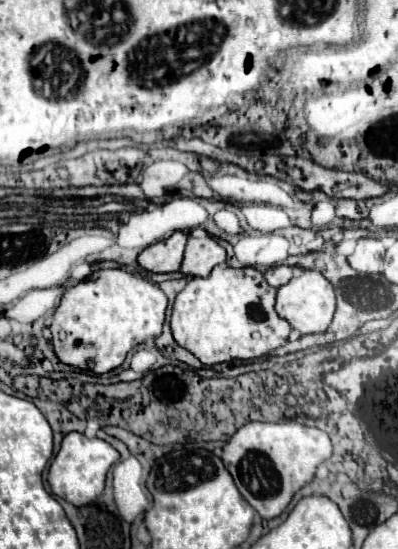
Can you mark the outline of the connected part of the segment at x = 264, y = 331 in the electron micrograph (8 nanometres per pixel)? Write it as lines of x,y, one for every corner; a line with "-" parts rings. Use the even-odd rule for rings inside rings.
227,264
215,266
211,276
191,278
177,294
171,316
173,338
205,366
267,356
275,352
291,332
291,324
273,308
275,294
277,290
265,282
265,276
257,268
235,270

